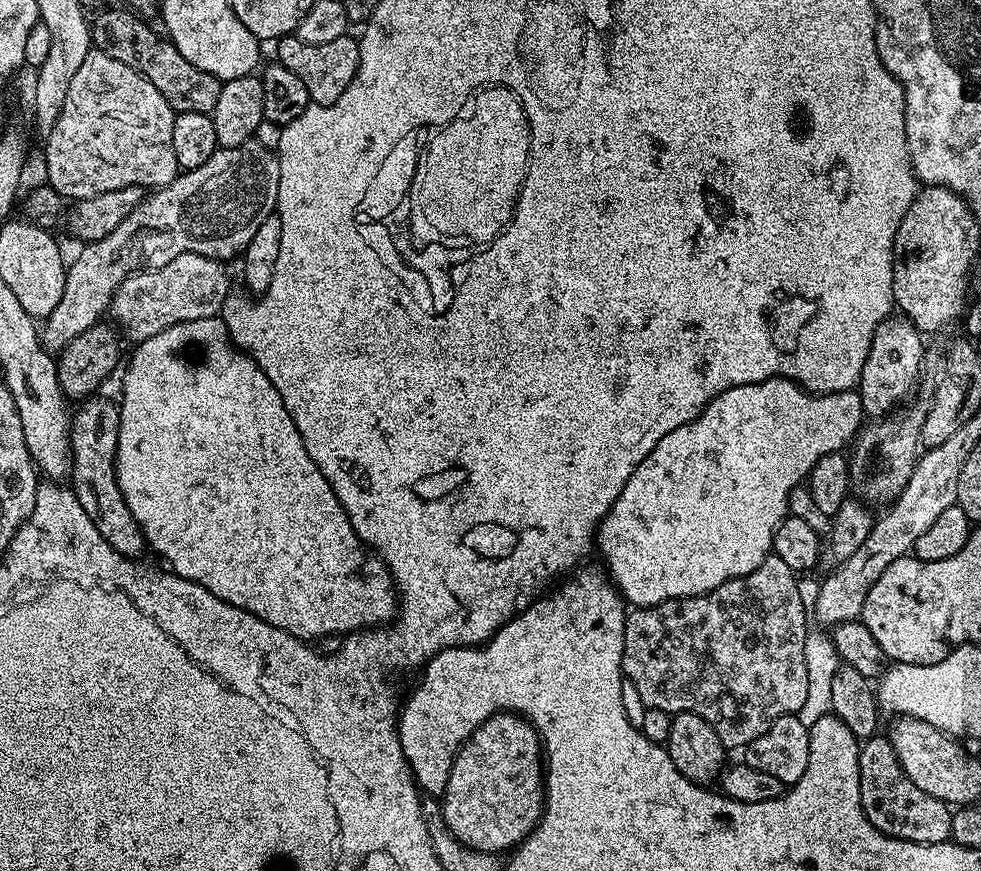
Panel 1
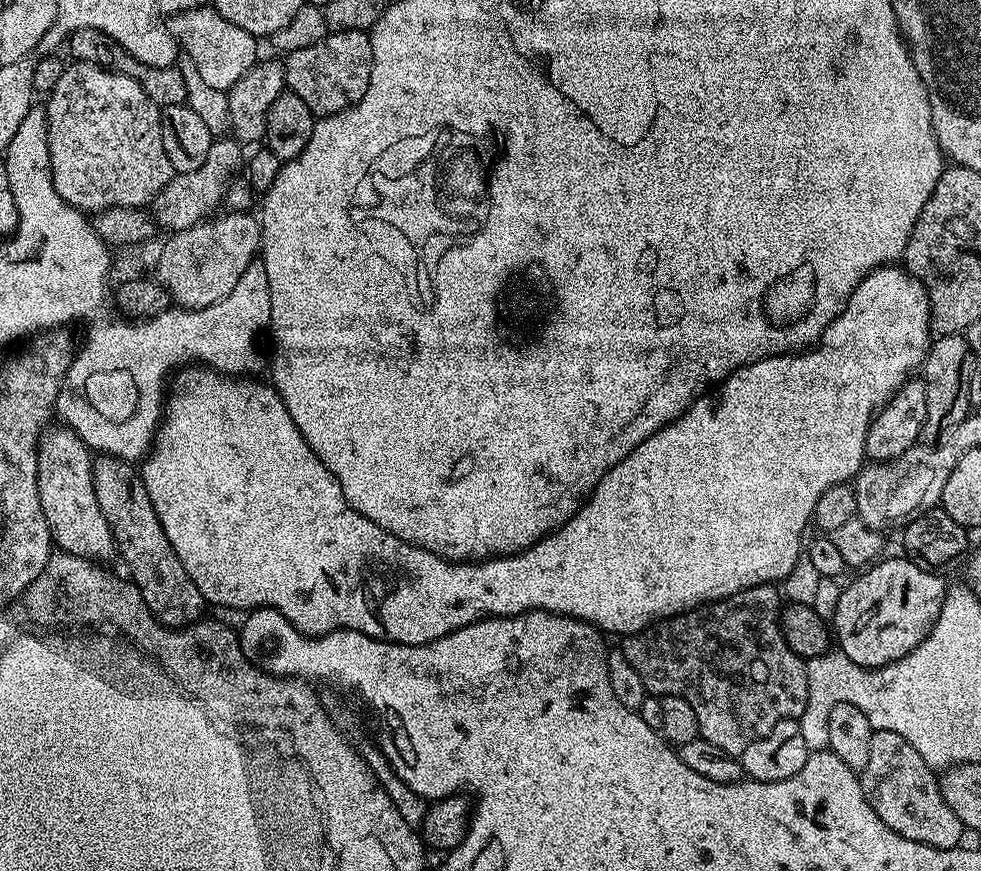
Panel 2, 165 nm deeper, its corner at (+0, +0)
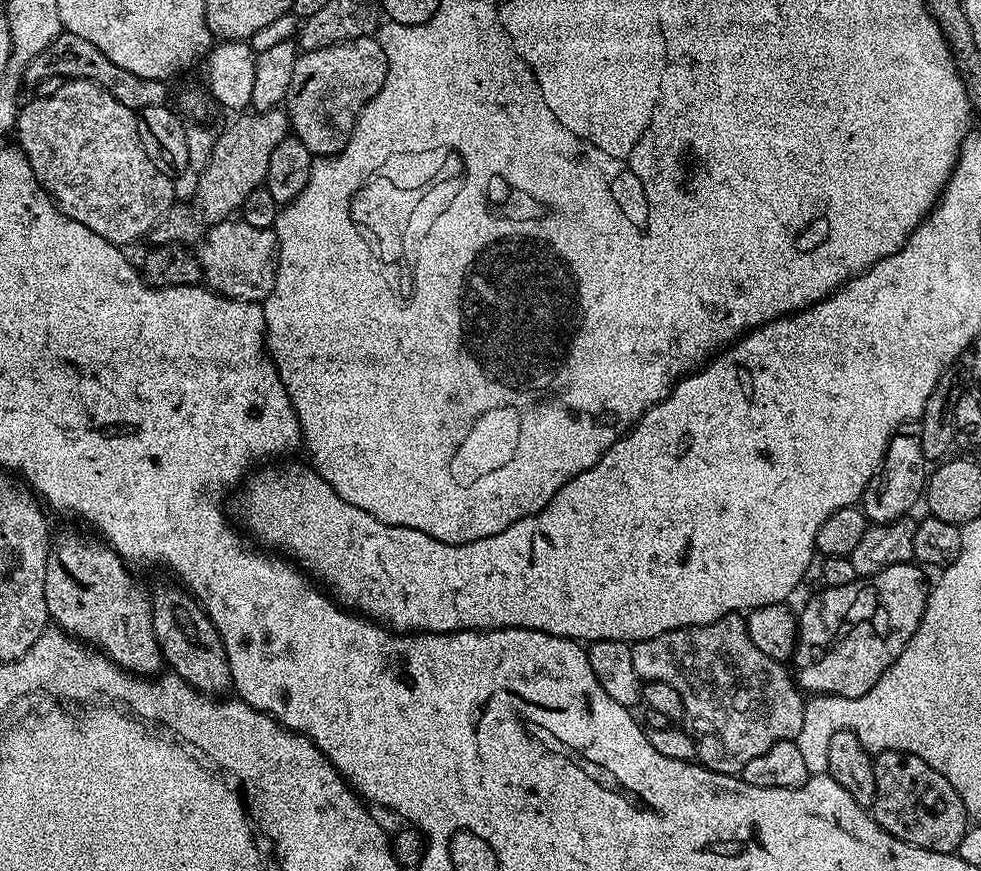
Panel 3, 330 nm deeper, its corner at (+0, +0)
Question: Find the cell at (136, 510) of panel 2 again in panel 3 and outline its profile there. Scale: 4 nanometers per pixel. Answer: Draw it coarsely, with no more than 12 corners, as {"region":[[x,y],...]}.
{"region":[[187,591],[151,597],[163,663],[208,698],[232,688],[220,633]]}

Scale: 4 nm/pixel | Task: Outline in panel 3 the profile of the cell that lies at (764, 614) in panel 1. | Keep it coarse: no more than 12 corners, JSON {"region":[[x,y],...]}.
{"region":[[743,615],[632,644],[678,690],[696,760],[739,776],[806,700]]}

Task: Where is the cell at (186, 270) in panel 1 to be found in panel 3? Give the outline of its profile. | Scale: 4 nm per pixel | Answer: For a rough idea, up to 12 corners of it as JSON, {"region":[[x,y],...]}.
{"region":[[213,223],[198,248],[203,283],[262,302],[276,281],[276,234]]}

